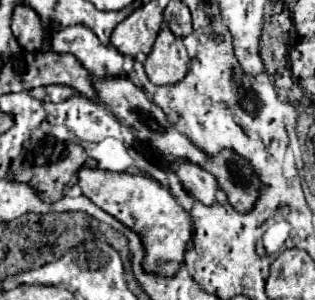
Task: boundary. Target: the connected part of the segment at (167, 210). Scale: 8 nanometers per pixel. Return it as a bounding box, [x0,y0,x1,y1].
[78,168,192,276]

